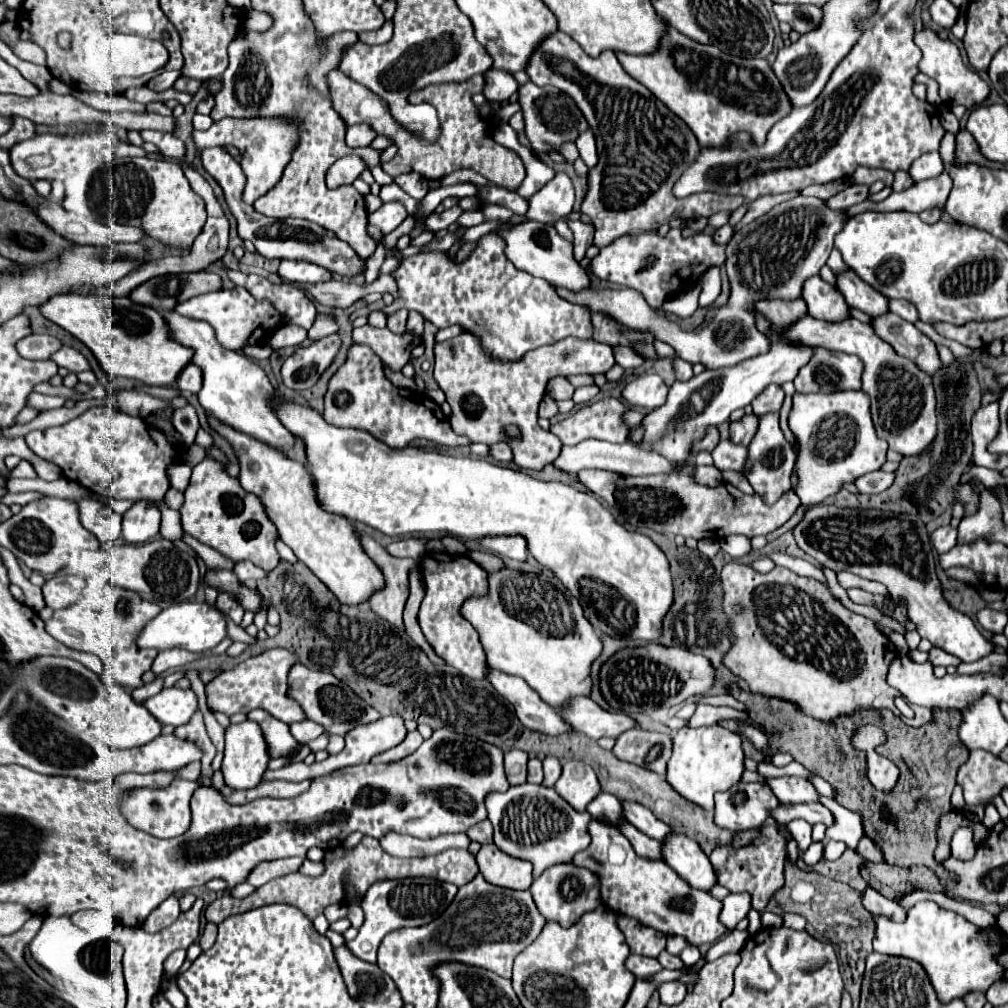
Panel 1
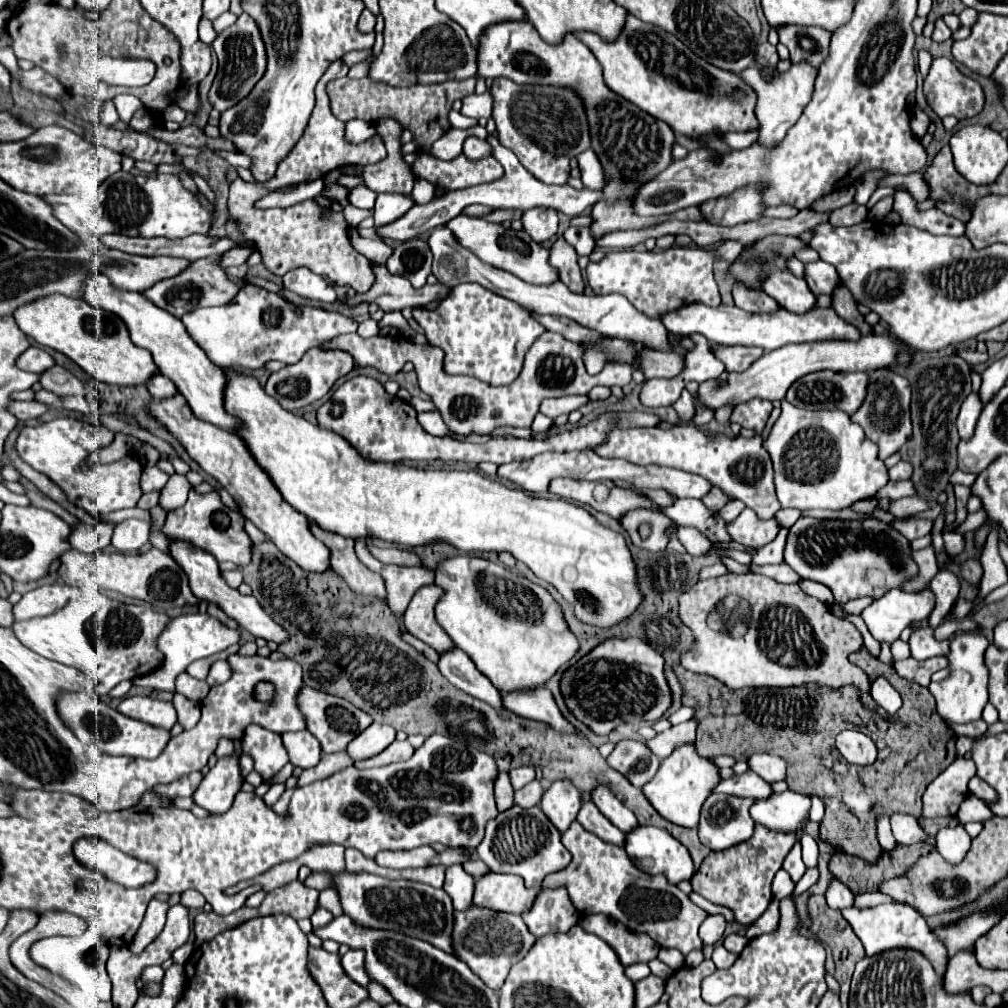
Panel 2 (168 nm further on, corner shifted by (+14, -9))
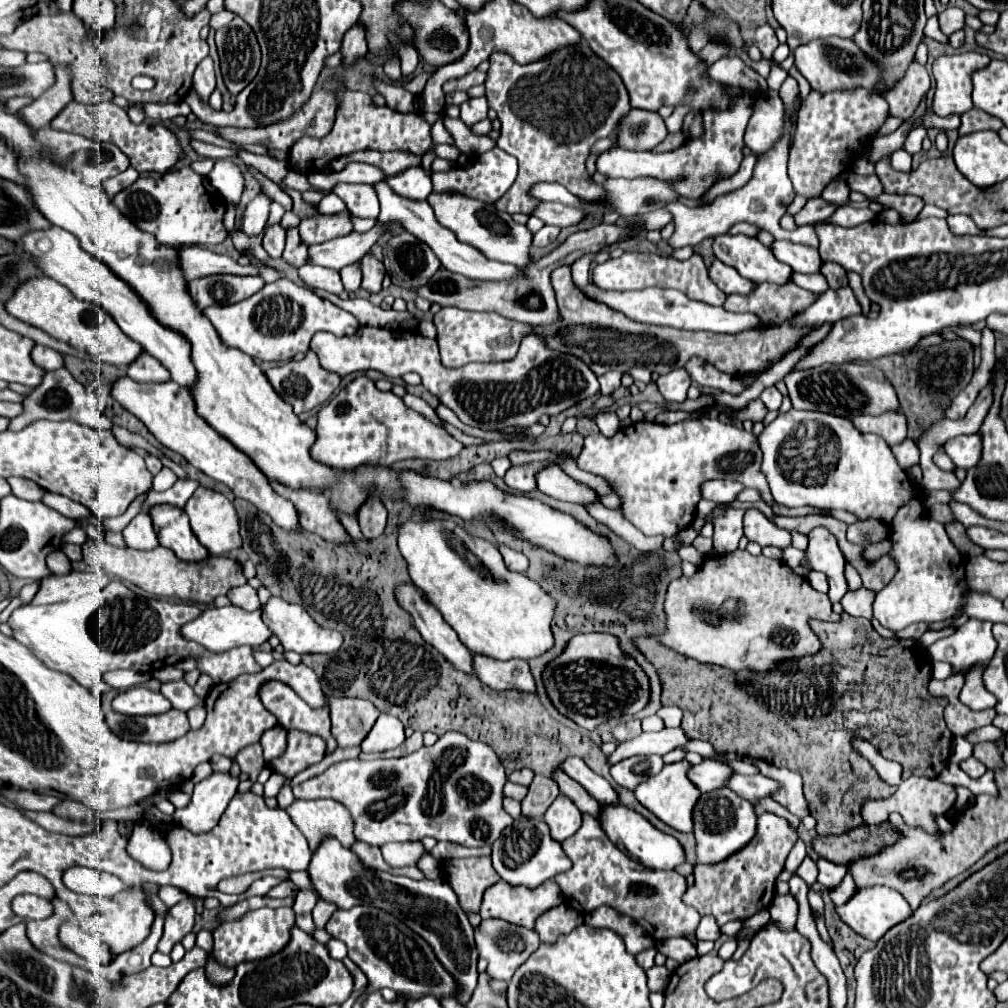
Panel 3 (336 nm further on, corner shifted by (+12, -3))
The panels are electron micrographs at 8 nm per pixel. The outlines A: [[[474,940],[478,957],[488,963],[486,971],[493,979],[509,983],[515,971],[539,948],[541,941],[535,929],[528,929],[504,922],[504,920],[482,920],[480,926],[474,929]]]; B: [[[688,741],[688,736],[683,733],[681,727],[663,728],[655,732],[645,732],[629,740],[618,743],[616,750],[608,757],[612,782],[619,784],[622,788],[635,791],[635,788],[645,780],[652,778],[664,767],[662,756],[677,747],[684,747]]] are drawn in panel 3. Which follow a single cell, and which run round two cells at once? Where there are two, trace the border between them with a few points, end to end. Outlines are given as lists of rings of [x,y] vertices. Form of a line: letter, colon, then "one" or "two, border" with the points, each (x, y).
A: one
B: two, border (660, 757), (657, 754), (632, 755), (614, 763), (610, 767)

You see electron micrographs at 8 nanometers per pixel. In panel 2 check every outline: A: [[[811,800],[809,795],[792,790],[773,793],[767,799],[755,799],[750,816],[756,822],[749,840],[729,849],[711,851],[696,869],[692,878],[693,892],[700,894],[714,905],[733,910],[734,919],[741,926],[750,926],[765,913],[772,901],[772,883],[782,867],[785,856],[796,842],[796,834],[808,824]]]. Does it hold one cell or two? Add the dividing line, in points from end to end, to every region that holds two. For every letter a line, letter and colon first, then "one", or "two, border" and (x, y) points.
A: two, border (755, 823), (761, 823), (769, 829), (795, 835)

